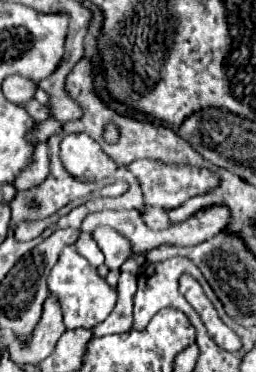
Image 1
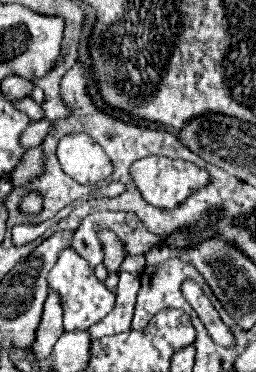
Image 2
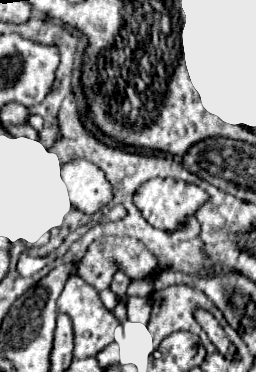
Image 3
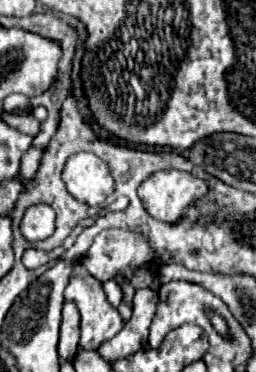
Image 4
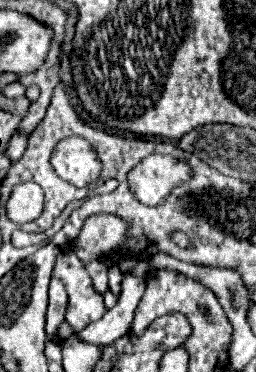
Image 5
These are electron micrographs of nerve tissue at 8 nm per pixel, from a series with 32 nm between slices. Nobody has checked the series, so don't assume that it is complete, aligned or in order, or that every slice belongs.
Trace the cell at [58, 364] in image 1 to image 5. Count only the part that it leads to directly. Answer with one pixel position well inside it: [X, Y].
[79, 358]

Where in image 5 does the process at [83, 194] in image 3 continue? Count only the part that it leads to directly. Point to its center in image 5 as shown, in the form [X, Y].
[73, 160]

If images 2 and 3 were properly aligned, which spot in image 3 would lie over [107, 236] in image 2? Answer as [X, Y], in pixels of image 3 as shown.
[114, 261]

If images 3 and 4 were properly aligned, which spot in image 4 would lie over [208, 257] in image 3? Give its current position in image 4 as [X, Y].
[213, 249]

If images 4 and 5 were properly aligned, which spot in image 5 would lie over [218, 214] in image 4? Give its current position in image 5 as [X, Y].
[208, 201]

